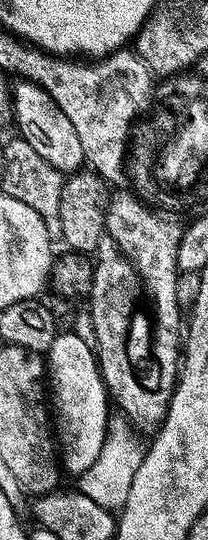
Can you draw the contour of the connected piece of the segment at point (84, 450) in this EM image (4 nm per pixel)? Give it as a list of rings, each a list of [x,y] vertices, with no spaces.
[[[57,333],[54,344],[48,349],[46,355],[46,374],[50,379],[50,402],[54,407],[54,426],[58,431],[58,446],[62,451],[62,466],[77,476],[83,476],[98,464],[98,460],[106,453],[106,447],[110,441],[108,435],[108,406],[110,407],[110,395],[107,385],[100,371],[100,363],[97,359],[97,351],[93,343],[87,338],[80,337],[79,333]]]

